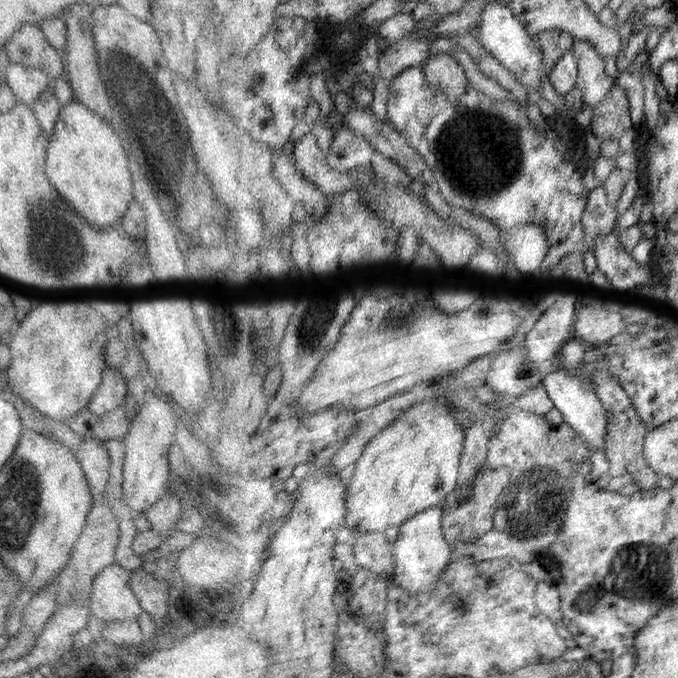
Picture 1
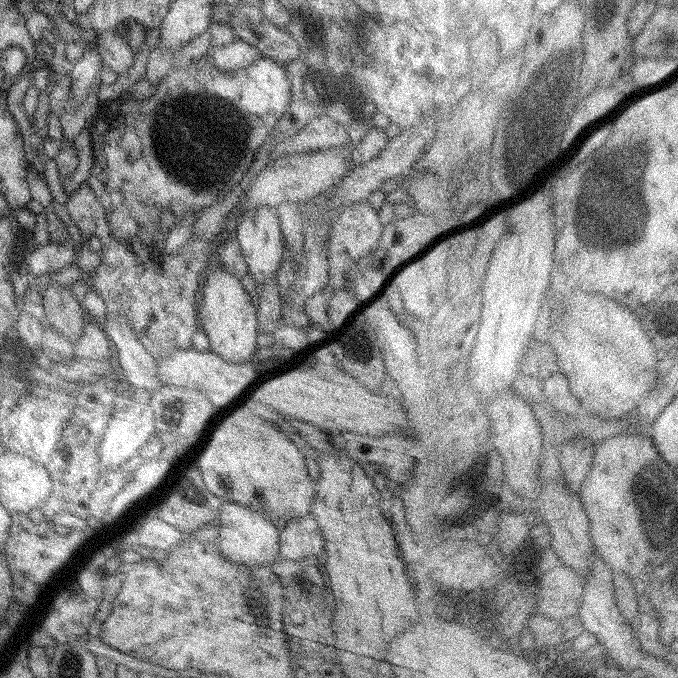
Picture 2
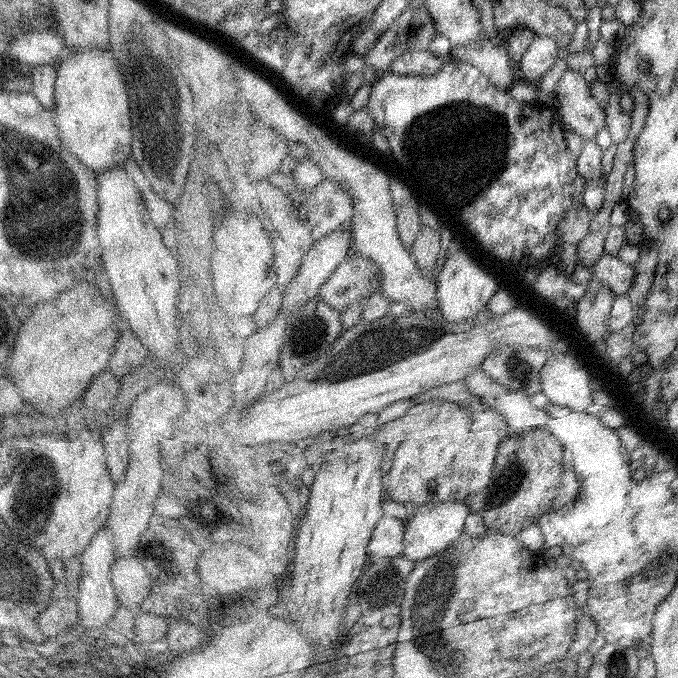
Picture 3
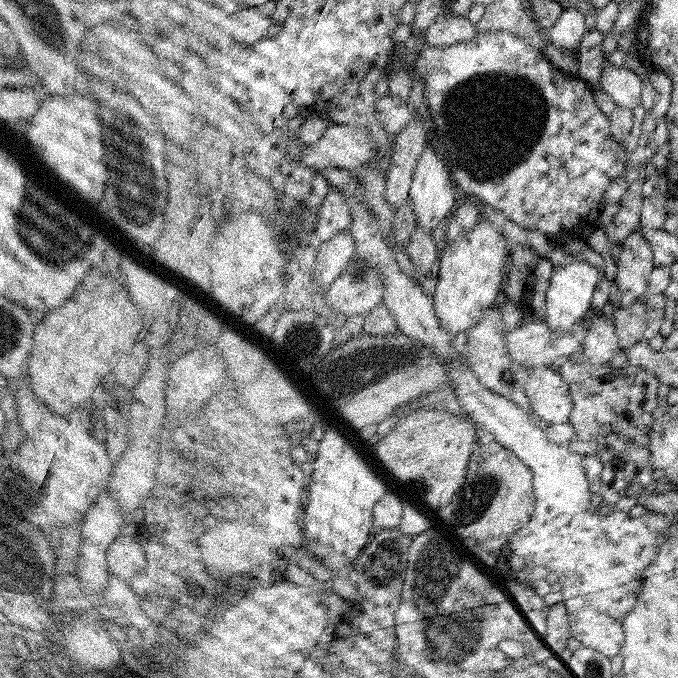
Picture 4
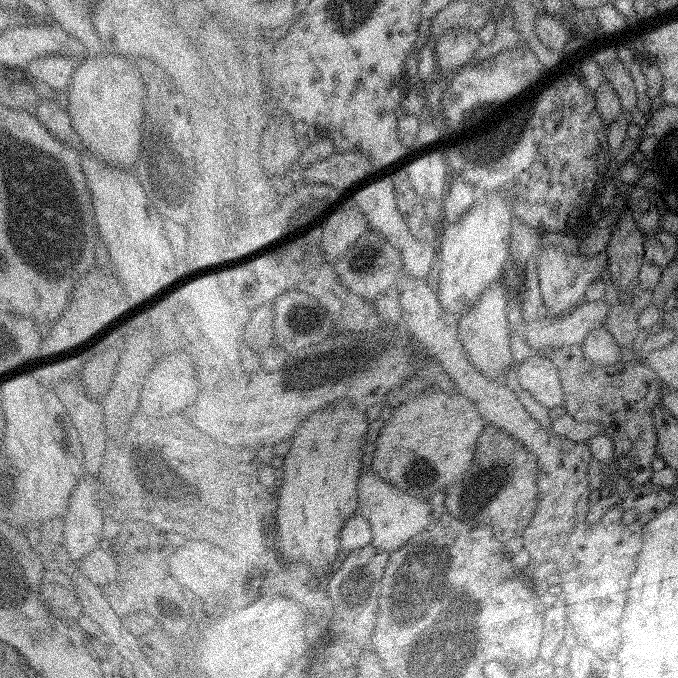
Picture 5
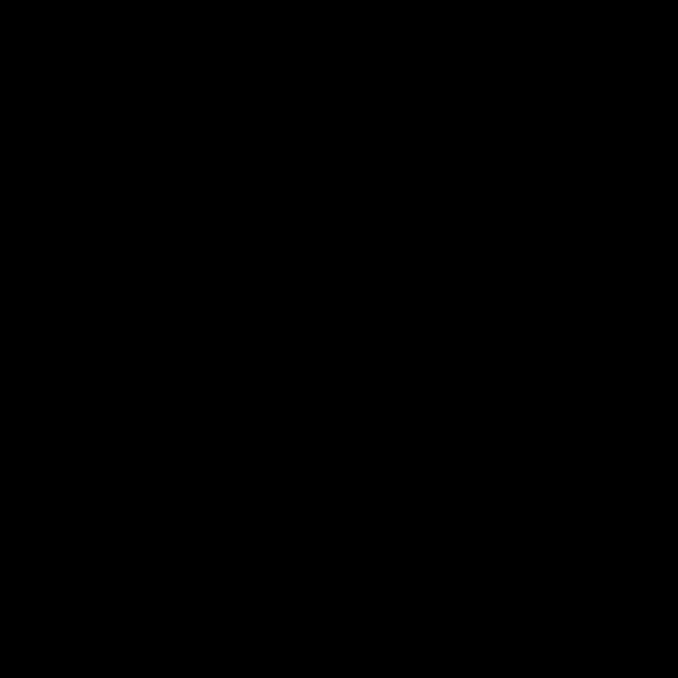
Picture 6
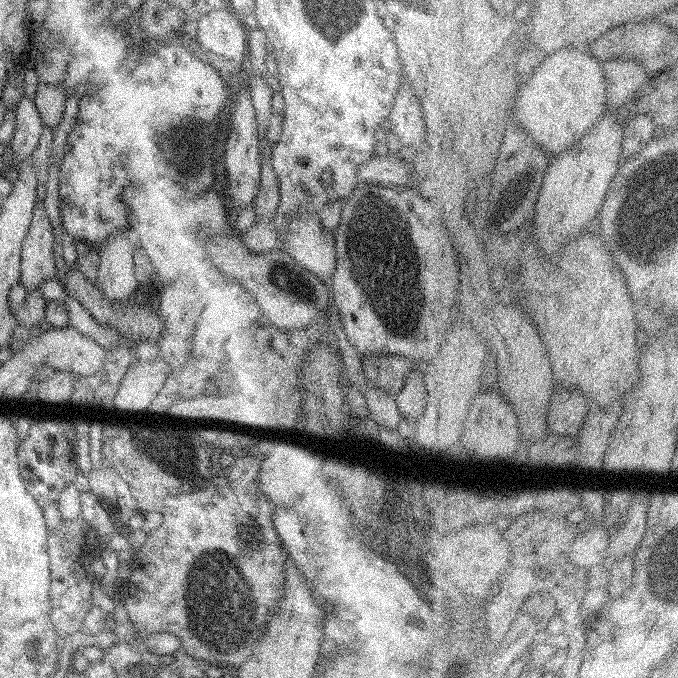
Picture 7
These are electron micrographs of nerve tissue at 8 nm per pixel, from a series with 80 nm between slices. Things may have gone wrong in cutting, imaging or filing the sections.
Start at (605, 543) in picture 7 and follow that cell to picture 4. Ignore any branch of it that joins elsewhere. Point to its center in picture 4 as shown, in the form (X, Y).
(124, 559)

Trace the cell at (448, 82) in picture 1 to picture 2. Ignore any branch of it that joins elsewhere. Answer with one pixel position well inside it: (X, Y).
(237, 54)

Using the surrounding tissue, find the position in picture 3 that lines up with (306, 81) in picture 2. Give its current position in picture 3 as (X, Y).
(347, 94)

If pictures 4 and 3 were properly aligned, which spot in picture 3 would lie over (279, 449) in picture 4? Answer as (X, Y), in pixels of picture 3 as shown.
(273, 475)

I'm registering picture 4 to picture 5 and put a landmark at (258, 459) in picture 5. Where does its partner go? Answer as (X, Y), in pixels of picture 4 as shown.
(294, 437)

